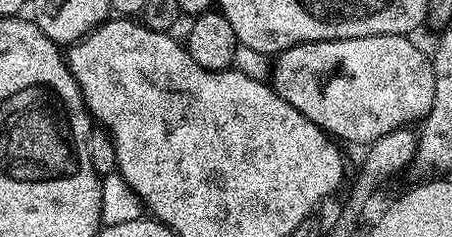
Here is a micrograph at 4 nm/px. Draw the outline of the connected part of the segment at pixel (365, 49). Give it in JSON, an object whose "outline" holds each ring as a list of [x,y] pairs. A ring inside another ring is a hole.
{"outline":[[[404,35],[305,41],[296,46],[292,46],[288,50],[277,53],[276,59],[272,64],[272,87],[276,94],[280,94],[280,98],[284,98],[284,102],[288,102],[288,106],[296,106],[296,110],[300,110],[300,114],[304,114],[304,118],[316,122],[316,126],[320,126],[320,130],[324,130],[329,136],[334,137],[335,141],[343,142],[342,140],[347,140],[350,144],[368,146],[372,142],[376,142],[376,138],[384,138],[384,134],[392,134],[392,130],[413,125],[415,123],[413,120],[417,120],[417,122],[421,121],[432,110],[433,99],[436,96],[436,78],[433,74],[433,62],[427,53],[425,56],[410,40],[413,39],[409,35]]]}

